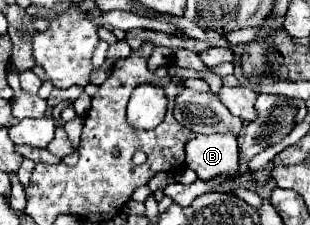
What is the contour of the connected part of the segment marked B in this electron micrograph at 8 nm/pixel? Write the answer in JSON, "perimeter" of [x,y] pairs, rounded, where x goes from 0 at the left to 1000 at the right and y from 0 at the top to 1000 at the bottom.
{"perimeter":[[[745,591],[726,600],[635,600],[603,636],[603,742],[635,769],[648,804],[681,804],[700,787],[765,787],[771,778],[771,662]]]}

